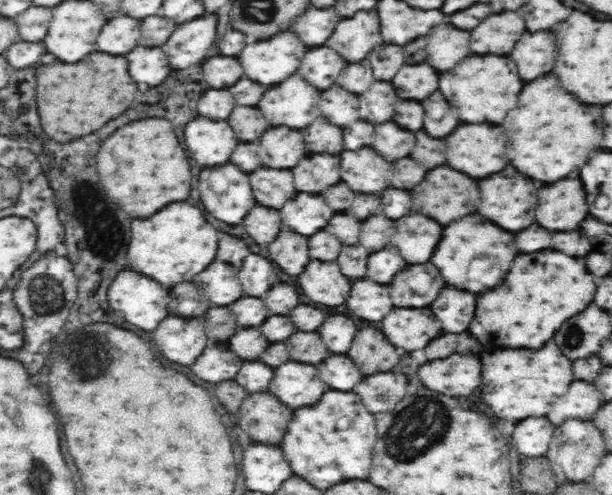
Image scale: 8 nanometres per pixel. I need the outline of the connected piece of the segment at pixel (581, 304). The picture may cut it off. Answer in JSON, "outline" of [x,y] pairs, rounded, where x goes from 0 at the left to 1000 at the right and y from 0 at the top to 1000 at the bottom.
{"outline":[[[908,505],[846,513],[824,570],[804,590],[781,594],[778,642],[768,655],[768,671],[781,691],[804,691],[814,699],[830,699],[830,703],[886,703],[889,691],[899,687],[905,671],[928,642],[954,630],[954,622],[967,610],[971,590],[974,590],[974,570],[971,570],[971,558],[961,549],[954,521],[935,521]]]}

